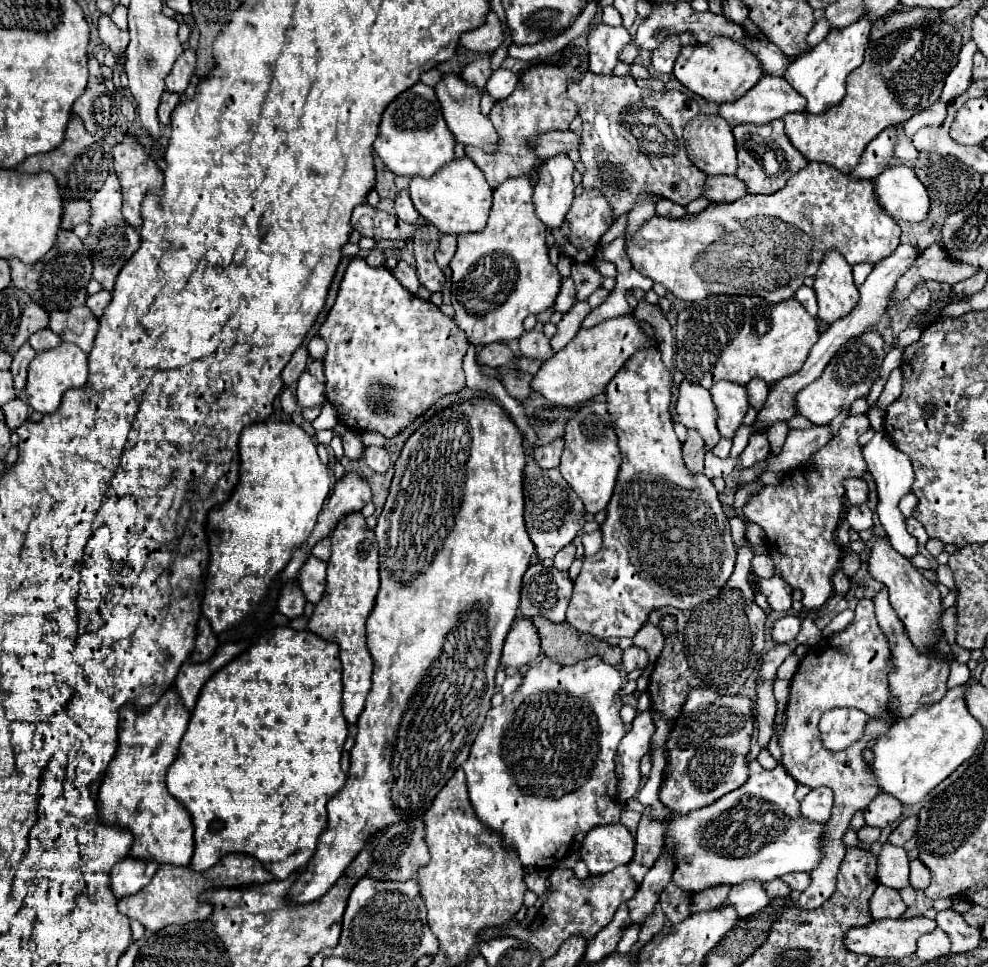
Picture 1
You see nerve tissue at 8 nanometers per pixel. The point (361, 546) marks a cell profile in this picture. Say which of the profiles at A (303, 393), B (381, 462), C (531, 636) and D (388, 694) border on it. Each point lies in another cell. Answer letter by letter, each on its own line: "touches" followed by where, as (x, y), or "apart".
A: apart
B: apart
C: apart
D: touches (365, 625)

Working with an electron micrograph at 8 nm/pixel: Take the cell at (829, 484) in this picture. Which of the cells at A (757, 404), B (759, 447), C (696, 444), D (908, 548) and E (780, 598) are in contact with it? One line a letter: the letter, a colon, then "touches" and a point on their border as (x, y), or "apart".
A: apart
B: apart
C: apart
D: touches (864, 460)
E: touches (785, 580)

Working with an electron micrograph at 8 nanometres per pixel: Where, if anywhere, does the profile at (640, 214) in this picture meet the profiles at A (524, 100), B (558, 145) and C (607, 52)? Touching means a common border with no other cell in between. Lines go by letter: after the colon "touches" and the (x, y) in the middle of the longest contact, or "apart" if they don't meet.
A: apart
B: apart
C: apart

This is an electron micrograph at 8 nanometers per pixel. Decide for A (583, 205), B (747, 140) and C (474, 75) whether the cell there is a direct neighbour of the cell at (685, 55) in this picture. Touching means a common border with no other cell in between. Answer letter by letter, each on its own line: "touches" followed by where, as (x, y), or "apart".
A: apart
B: apart
C: apart

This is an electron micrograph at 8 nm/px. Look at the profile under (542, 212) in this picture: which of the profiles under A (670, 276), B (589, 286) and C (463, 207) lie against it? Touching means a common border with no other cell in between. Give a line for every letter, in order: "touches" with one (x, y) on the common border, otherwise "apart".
A: apart
B: apart
C: apart

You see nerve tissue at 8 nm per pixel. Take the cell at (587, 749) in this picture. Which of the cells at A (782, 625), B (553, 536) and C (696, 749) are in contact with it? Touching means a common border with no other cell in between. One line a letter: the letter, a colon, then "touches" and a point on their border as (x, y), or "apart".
A: apart
B: apart
C: apart

